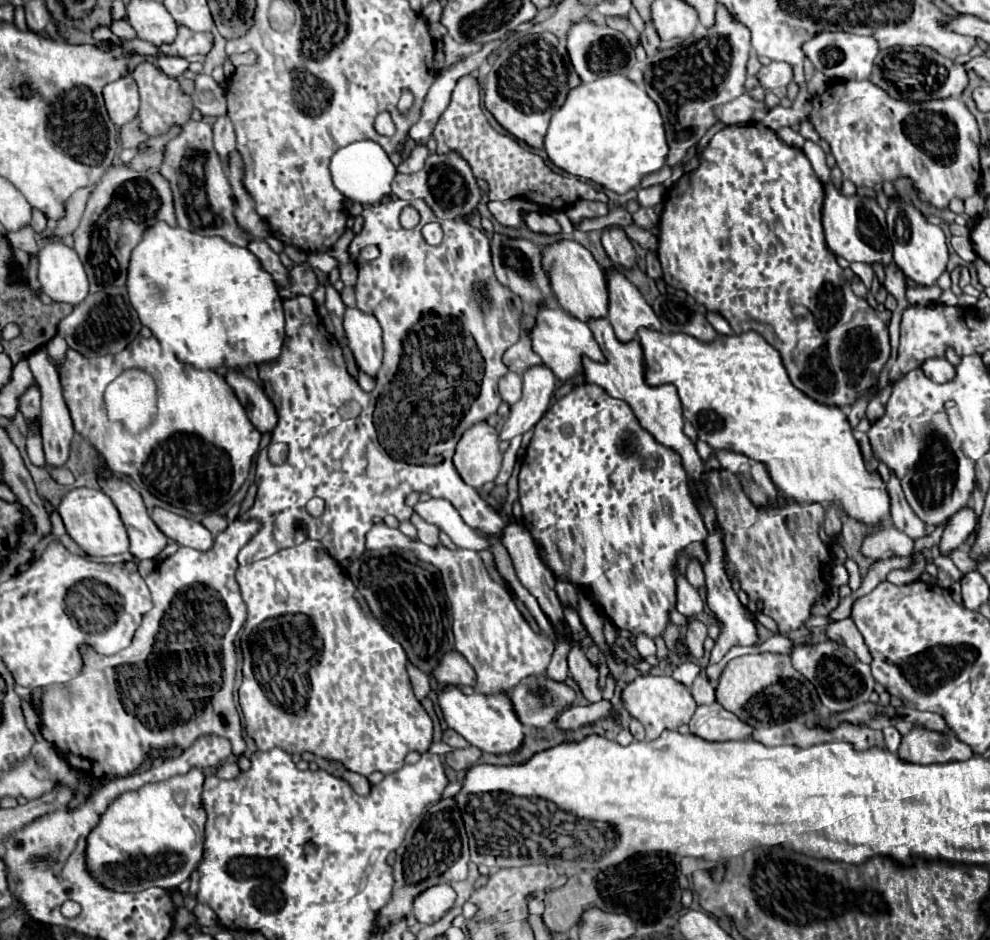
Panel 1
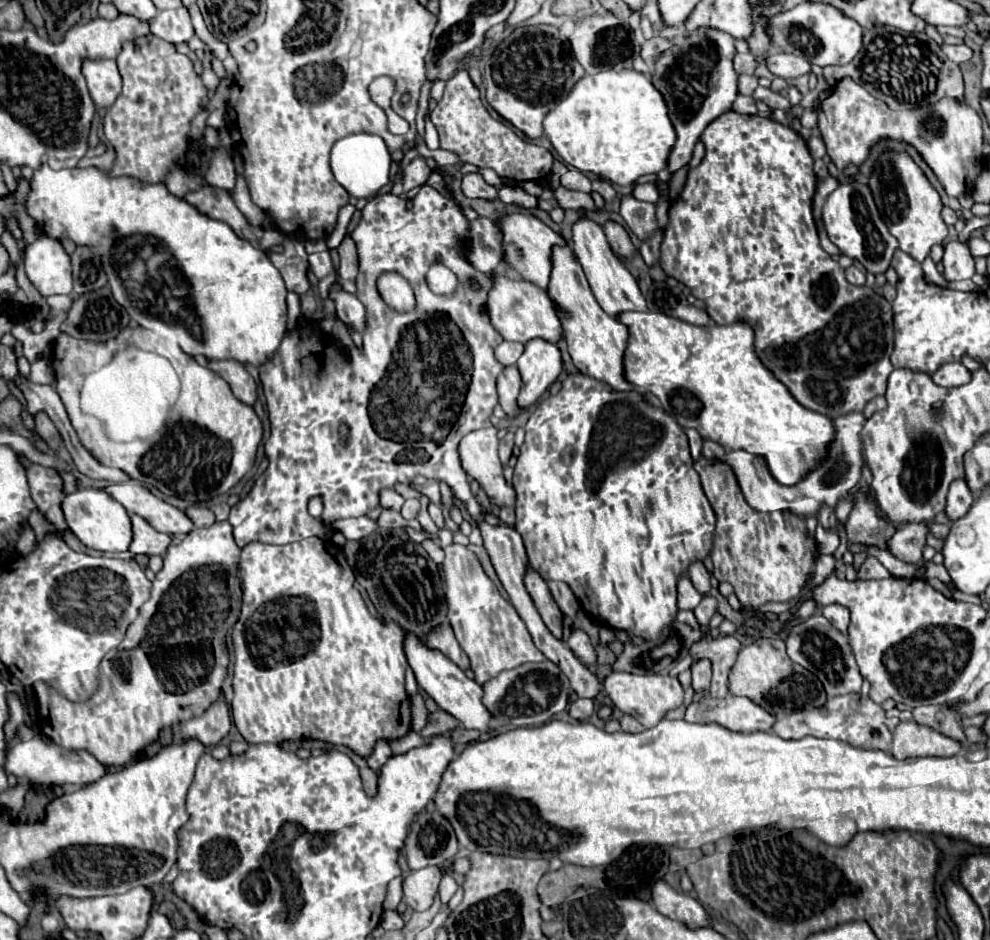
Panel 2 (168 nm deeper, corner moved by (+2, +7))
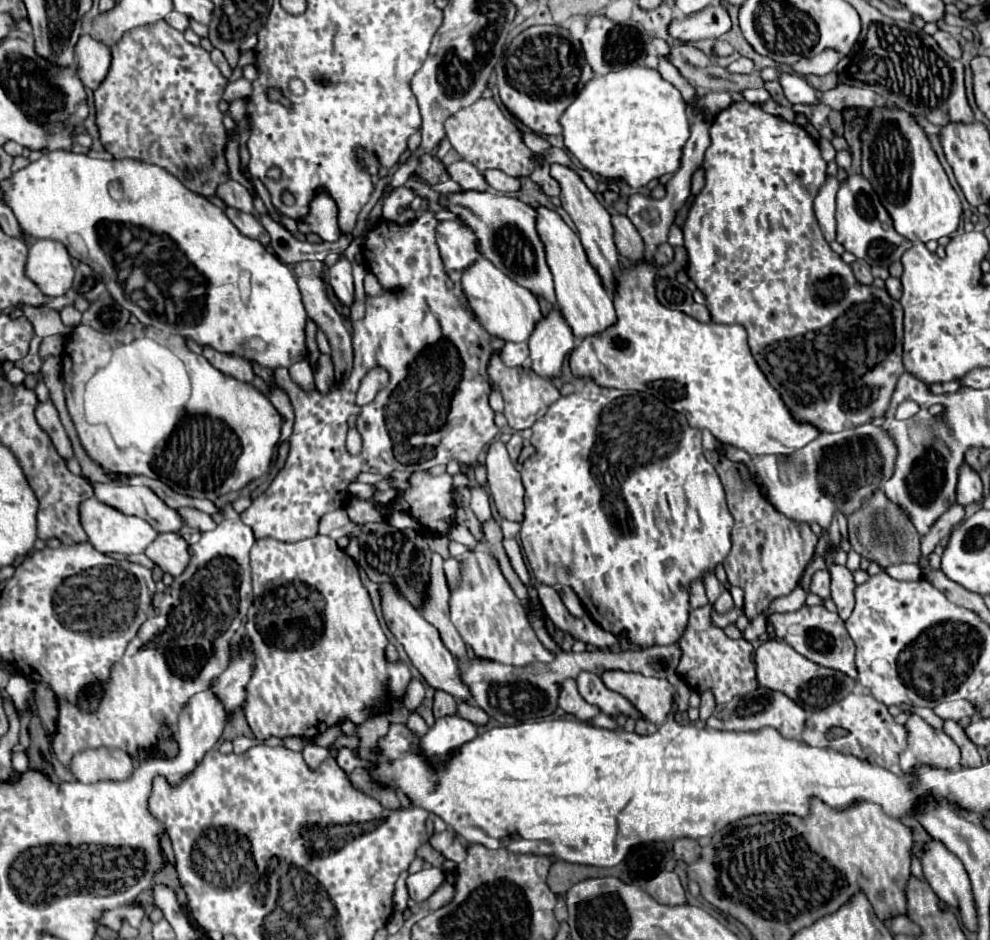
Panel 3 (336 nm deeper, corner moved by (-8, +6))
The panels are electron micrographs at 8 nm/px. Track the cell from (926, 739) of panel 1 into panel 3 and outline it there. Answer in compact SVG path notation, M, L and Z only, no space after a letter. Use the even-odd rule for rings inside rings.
M910 716L908 728L908 748L900 754L900 768L910 774L914 766L942 766L956 770L960 762L960 750L942 730L934 730L920 716Z

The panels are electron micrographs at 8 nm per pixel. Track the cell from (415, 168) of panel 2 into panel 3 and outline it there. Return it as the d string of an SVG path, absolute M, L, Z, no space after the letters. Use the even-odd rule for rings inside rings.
M404 186L392 190L392 194L382 204L382 218L388 220L388 222L396 222L400 212L404 212L410 206L412 200L414 200L414 192L412 190L408 190Z

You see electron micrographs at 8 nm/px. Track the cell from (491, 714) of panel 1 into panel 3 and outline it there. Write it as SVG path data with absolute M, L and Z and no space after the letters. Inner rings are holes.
M392 582L380 584L378 592L380 592L380 600L382 600L382 614L384 614L386 626L394 634L394 638L404 646L414 668L426 678L426 682L432 688L444 690L444 692L452 694L456 700L470 700L470 692L460 680L458 662L442 644L438 630L430 622L426 622L422 618L422 614L418 610L414 610L414 606L410 606L410 602L406 602L406 598L402 598L402 594L398 594L398 588Z

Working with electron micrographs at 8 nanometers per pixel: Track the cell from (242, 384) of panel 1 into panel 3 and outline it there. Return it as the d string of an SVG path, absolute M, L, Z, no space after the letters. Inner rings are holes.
M204 346L204 356L210 360L210 364L214 368L218 368L220 372L228 374L228 376L234 376L242 382L252 382L254 380L254 372L252 372L252 366L246 358L238 358L234 354L222 354L210 346Z

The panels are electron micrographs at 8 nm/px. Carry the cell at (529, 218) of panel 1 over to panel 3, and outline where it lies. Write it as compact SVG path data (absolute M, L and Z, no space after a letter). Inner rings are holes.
M484 170L482 176L486 178L486 184L490 184L490 188L504 192L504 194L512 194L518 190L518 178L512 178L508 174L504 174L502 170Z

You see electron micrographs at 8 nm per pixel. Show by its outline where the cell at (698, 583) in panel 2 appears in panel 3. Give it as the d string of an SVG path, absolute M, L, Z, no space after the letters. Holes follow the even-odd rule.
M714 574L704 576L704 586L706 586L706 594L708 594L708 604L689 614L688 628L678 642L678 646L682 646L682 662L678 664L676 672L690 686L690 690L694 690L698 694L712 690L716 702L724 704L724 702L730 702L738 694L748 694L758 688L756 668L754 668L754 660L752 660L754 648L744 638L732 640L724 634L722 628L714 626L710 614L716 598L722 594L724 586L718 582L718 578Z

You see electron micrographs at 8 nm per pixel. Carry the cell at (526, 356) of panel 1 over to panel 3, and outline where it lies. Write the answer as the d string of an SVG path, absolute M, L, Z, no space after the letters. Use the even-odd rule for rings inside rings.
M504 342L500 358L506 366L522 366L528 362L528 342Z

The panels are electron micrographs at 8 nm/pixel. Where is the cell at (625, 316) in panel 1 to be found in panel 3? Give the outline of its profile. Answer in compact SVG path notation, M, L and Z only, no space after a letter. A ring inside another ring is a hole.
M552 164L550 166L550 176L558 182L560 186L560 200L562 200L562 208L570 214L570 218L574 220L580 240L588 252L590 262L596 266L598 274L602 276L602 282L606 286L606 290L612 294L614 292L614 284L616 284L616 270L618 270L618 252L614 246L614 230L612 230L612 222L610 222L610 214L608 210L596 200L596 196L586 188L586 184L582 182L582 178L570 168L570 166L562 166L562 164Z

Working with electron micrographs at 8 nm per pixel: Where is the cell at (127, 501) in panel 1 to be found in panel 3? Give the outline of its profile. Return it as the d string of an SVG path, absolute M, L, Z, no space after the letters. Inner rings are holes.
M158 534L158 538L146 548L146 556L172 578L180 576L190 562L188 544L180 534Z

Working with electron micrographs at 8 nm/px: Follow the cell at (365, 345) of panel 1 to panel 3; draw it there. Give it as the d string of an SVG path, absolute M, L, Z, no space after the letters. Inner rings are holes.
M344 256L328 268L330 272L330 286L334 288L340 302L350 306L354 302L354 284L352 284L352 262Z

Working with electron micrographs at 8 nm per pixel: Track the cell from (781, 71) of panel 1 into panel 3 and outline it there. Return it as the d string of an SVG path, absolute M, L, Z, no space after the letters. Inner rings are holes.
M824 50L822 54L814 56L814 58L802 58L800 62L796 62L792 66L792 70L800 76L806 76L806 74L830 74L836 70L836 64L840 62L842 54L838 54L836 50Z

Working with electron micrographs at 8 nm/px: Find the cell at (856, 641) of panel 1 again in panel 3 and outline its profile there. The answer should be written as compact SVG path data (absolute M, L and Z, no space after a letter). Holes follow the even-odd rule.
M832 546L832 550L824 556L824 562L826 562L826 570L830 572L830 592L832 592L832 600L836 602L838 606L838 616L842 620L846 620L850 614L852 614L852 608L854 608L854 580L852 580L852 572L846 568L846 566L840 566L834 562L834 556L840 548L838 546Z

